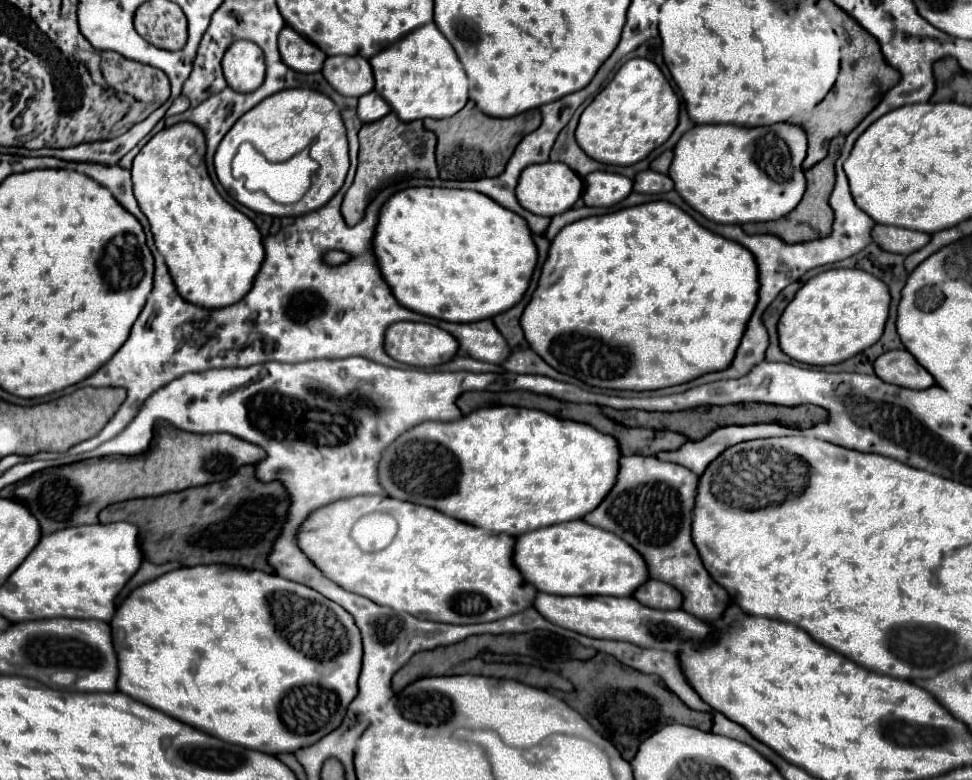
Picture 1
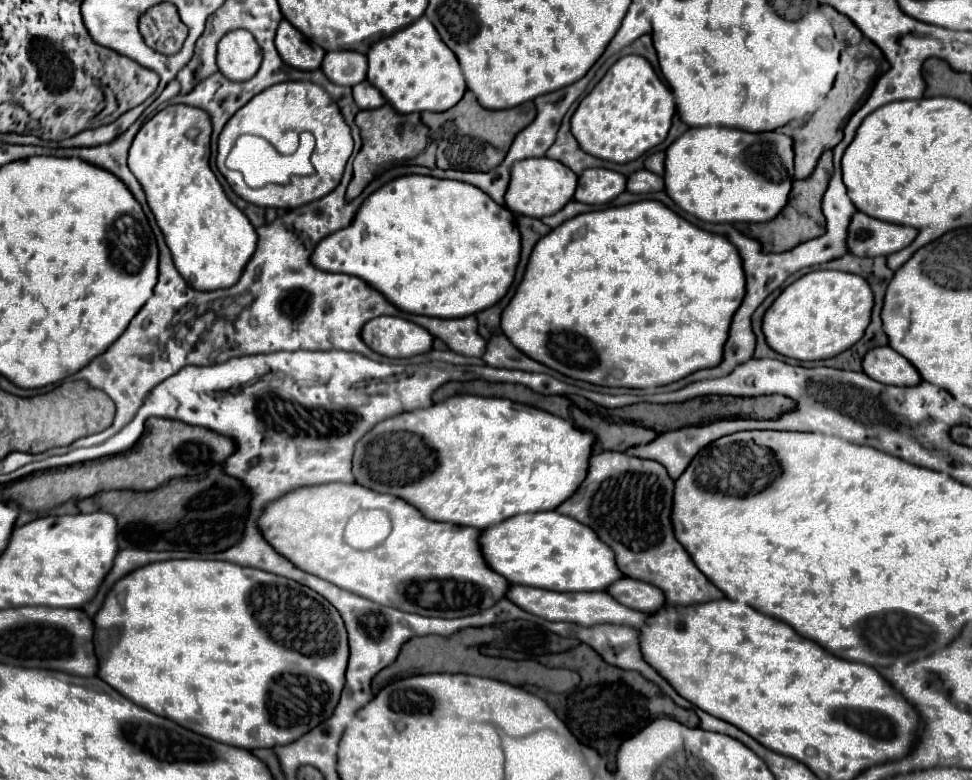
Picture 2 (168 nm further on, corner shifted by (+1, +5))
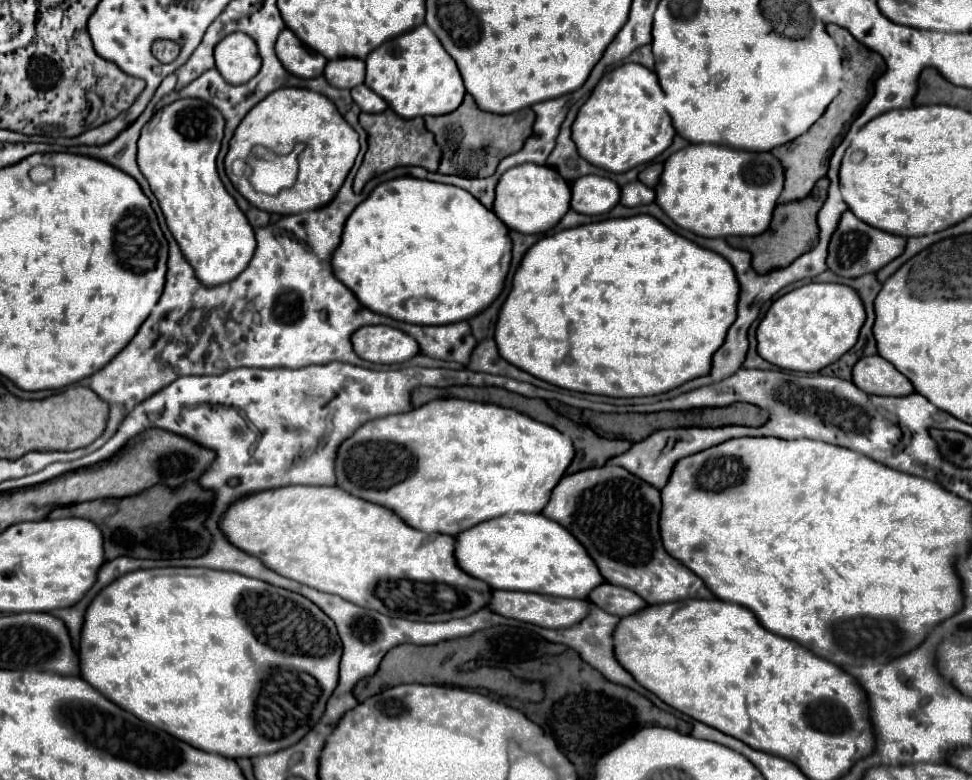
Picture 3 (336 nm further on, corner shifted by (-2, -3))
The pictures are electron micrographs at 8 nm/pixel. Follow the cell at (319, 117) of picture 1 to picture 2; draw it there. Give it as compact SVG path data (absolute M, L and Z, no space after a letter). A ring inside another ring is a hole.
M282 82L282 84L274 84L270 88L266 88L262 94L256 94L246 106L242 106L224 126L224 130L220 132L218 138L218 156L216 156L216 166L220 170L220 174L228 180L228 184L232 186L232 190L244 198L250 204L262 206L262 208L284 208L284 210L292 210L304 204L310 204L318 198L324 198L326 194L330 194L342 180L346 162L352 154L352 136L350 136L350 128L344 122L338 104L326 94L324 88L320 88L314 82ZM300 132L312 132L316 138L316 148L314 148L314 168L316 174L314 176L306 176L306 178L292 178L292 182L288 186L262 186L262 188L248 188L246 182L242 180L242 174L232 172L224 166L224 160L230 152L230 148L234 146L236 138L242 134L256 134L266 138L276 150L280 152L290 152L294 150L294 142L298 142L298 134Z

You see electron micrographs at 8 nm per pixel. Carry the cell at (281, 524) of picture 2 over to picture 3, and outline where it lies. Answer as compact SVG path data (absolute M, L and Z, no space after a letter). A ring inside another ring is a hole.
M283 486L277 490L263 490L261 494L249 494L249 498L237 498L221 516L219 530L233 546L259 558L273 572L385 616L445 622L469 616L489 604L491 588L457 566L453 536L413 530L391 510L353 498L337 486Z

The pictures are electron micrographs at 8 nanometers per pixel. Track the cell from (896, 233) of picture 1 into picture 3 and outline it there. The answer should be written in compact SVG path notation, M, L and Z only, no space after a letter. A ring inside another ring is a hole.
M849 210L841 214L839 226L831 236L829 242L829 254L827 254L827 268L835 272L841 278L859 278L869 272L877 272L891 260L895 260L905 250L907 238L887 234L883 230L877 230L865 222L861 222L857 216L853 216Z

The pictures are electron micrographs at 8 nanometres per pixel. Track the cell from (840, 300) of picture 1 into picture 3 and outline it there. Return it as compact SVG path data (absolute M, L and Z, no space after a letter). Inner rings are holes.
M811 282L777 298L757 328L757 352L763 360L799 372L819 372L837 362L857 342L865 322L859 294L845 284Z

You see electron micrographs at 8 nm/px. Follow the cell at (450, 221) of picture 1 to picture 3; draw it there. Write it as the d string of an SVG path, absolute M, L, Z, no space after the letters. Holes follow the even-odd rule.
M403 176L403 178L395 178L395 180L387 180L383 184L379 184L347 218L345 228L343 228L343 238L339 248L335 250L335 256L331 258L333 264L333 272L335 276L355 294L355 298L361 302L361 306L367 306L369 310L389 316L393 320L401 320L401 322L409 322L409 324L449 324L449 322L461 322L461 320L469 320L473 316L477 316L479 312L483 312L503 290L503 282L505 276L509 272L509 264L511 264L511 240L509 240L509 230L503 222L499 222L499 218L487 210L485 206L481 206L481 202L477 202L477 198L473 198L467 190L463 188L455 188L449 184L439 184L439 182L429 182L429 180L419 180L419 178L411 178L411 176Z

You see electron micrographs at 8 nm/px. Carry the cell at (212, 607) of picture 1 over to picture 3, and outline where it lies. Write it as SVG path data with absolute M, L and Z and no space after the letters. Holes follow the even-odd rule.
M151 568L123 574L91 600L79 640L81 678L95 690L143 722L189 742L193 748L233 760L271 754L289 746L289 738L269 738L291 734L293 682L297 684L297 680L303 680L303 684L315 684L315 678L319 684L321 694L313 704L313 710L317 710L317 718L313 718L315 726L337 686L339 660L341 640L337 628L311 600L275 588L263 580L211 568ZM255 610L265 610L267 620L257 620L255 614L249 614ZM271 668L283 670L269 676ZM289 670L307 672L313 678L307 674L289 674ZM268 680L269 684L266 684ZM257 694L259 704L255 714ZM257 730L261 730L261 734Z

